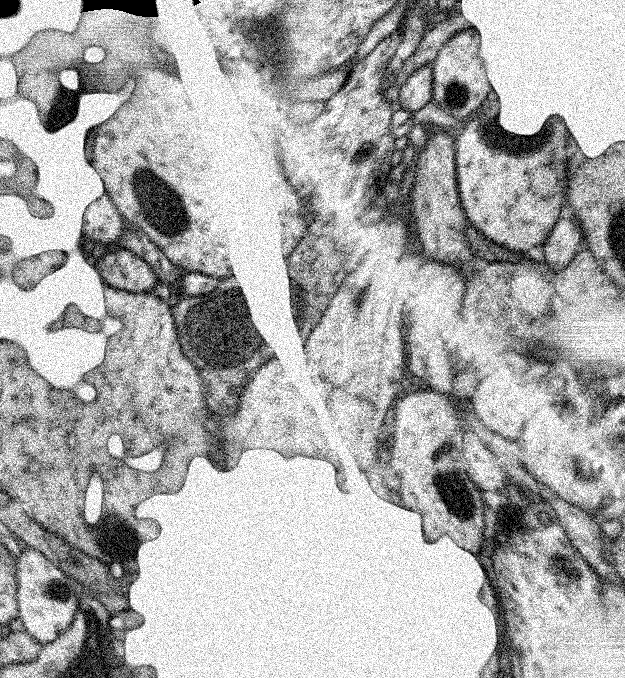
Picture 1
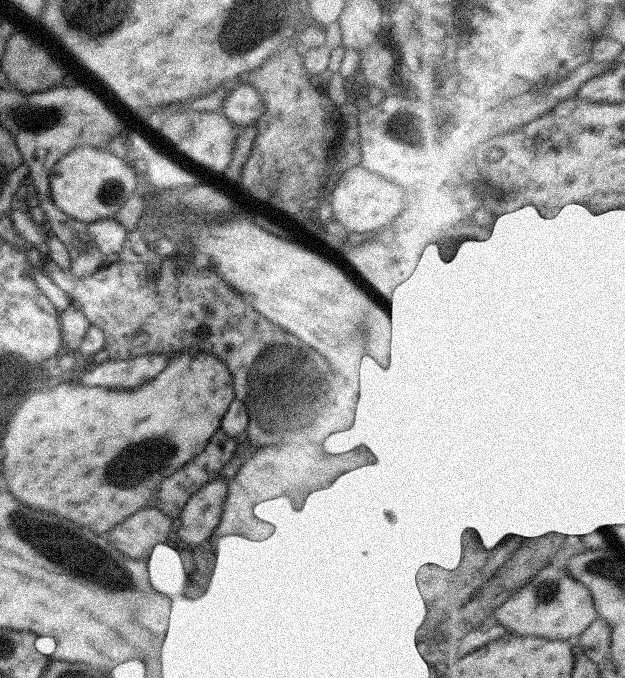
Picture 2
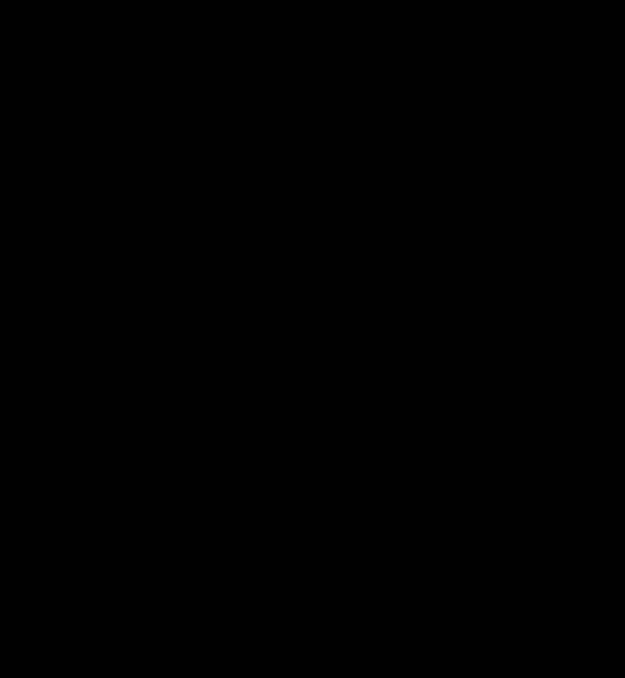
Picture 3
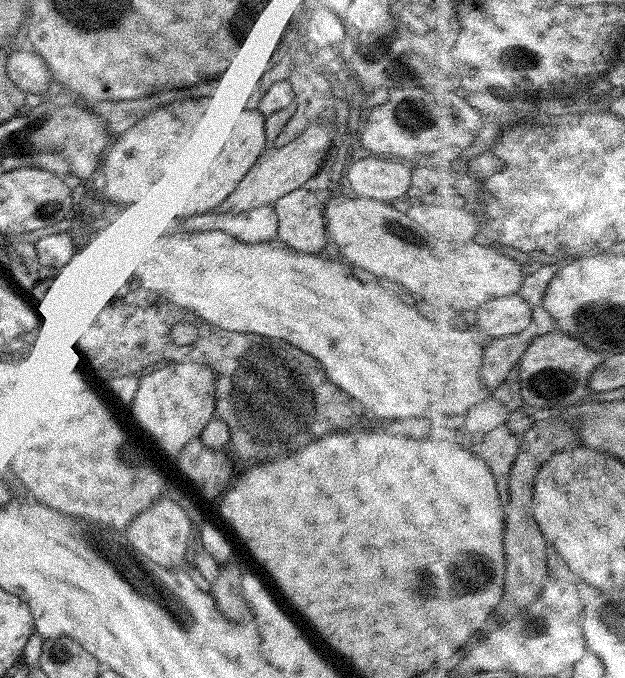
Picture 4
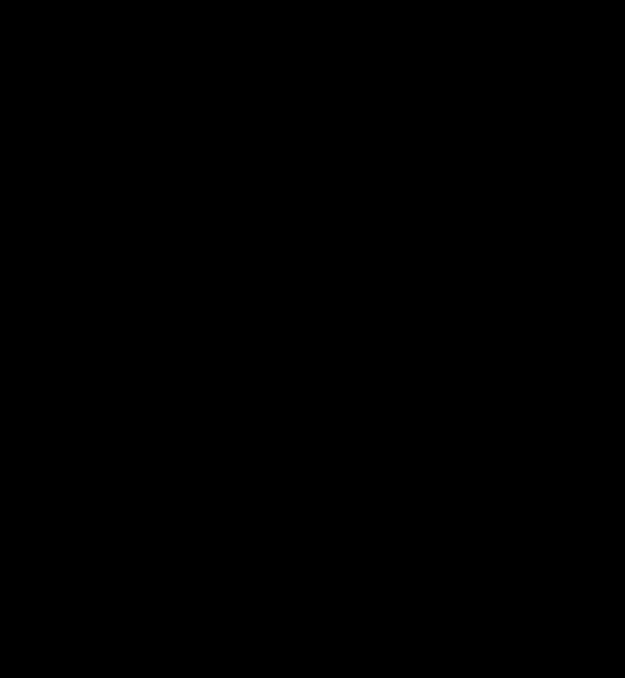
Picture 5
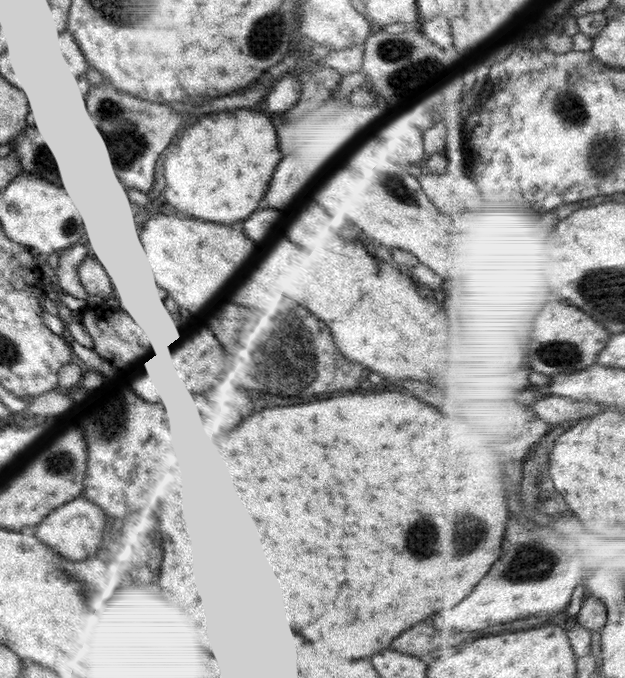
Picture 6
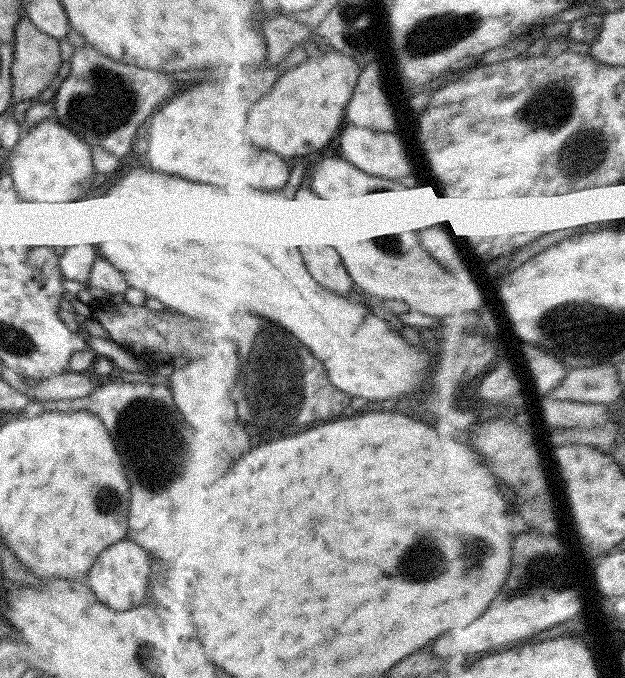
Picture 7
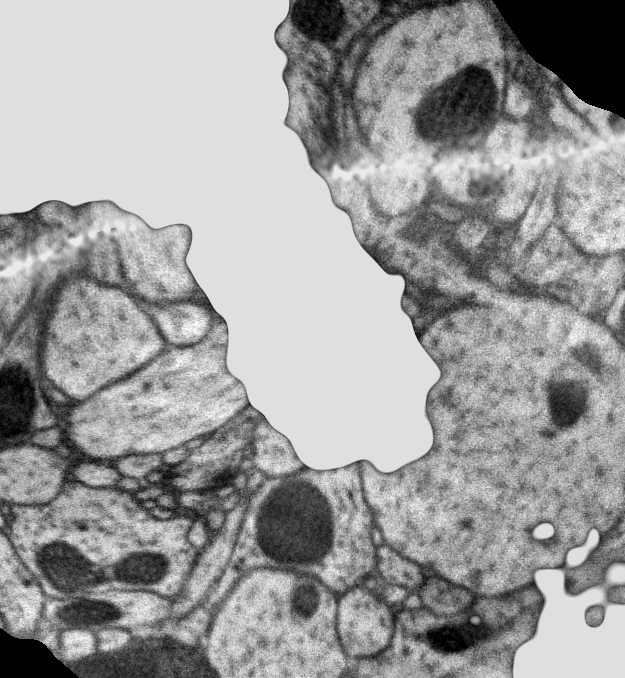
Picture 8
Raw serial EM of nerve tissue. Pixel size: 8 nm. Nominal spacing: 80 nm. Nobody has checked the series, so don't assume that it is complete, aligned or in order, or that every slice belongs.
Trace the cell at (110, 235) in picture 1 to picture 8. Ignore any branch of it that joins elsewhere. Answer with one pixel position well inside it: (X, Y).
(365, 623)

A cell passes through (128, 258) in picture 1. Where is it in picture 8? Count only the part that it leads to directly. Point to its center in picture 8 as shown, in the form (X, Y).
(393, 568)

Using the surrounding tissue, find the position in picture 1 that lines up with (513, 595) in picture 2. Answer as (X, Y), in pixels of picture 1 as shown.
(52, 558)

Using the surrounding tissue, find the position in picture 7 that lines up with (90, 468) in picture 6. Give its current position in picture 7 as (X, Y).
(138, 508)

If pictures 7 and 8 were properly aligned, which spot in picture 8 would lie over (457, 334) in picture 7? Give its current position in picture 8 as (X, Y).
(395, 234)

